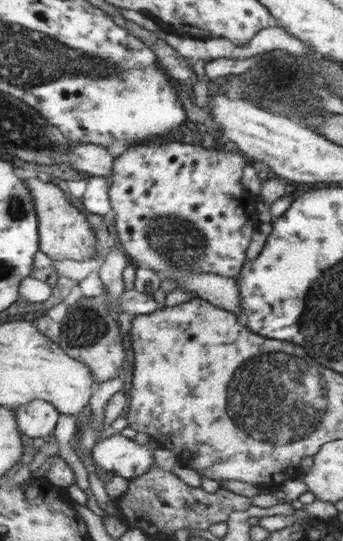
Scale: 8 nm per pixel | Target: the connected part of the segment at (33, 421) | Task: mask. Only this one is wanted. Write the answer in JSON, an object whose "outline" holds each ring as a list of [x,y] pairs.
{"outline":[[[32,400],[16,409],[21,430],[31,438],[44,438],[52,435],[61,413],[46,400]]]}

